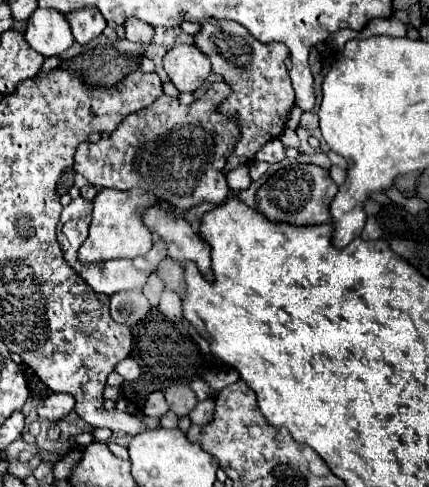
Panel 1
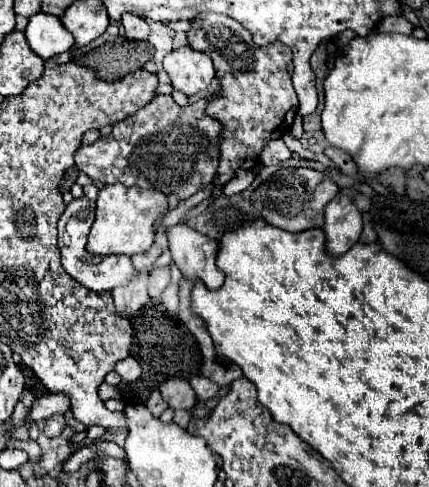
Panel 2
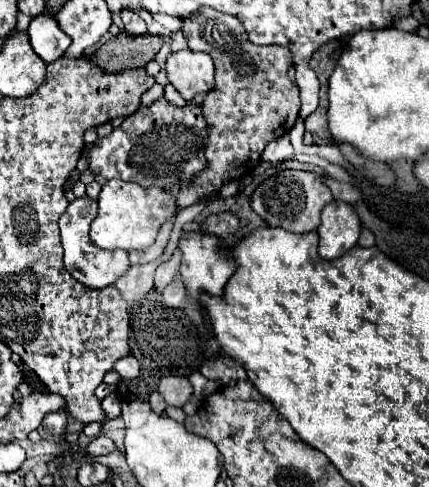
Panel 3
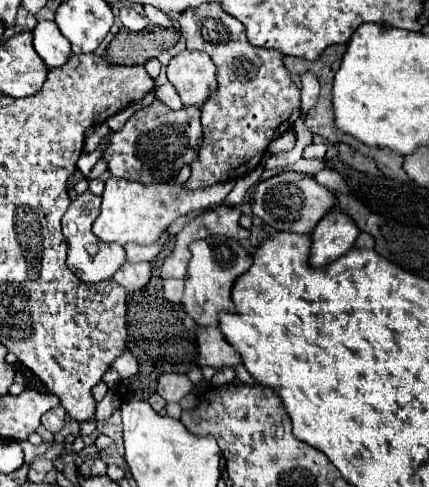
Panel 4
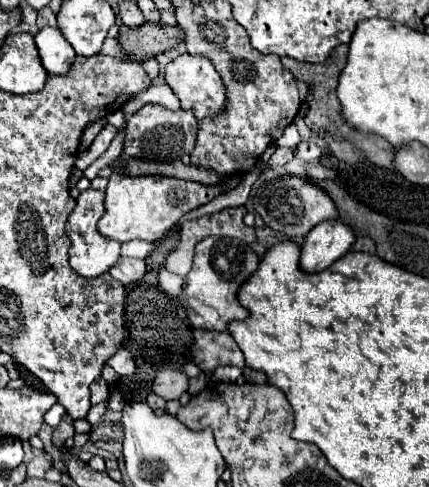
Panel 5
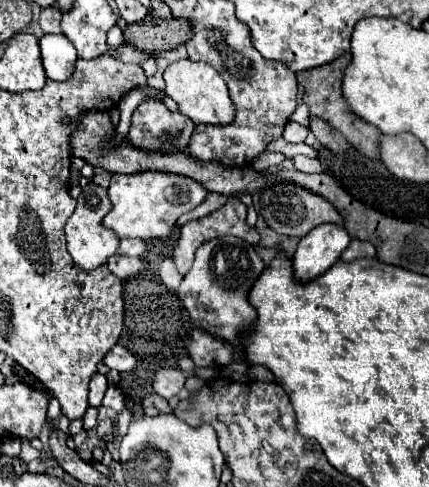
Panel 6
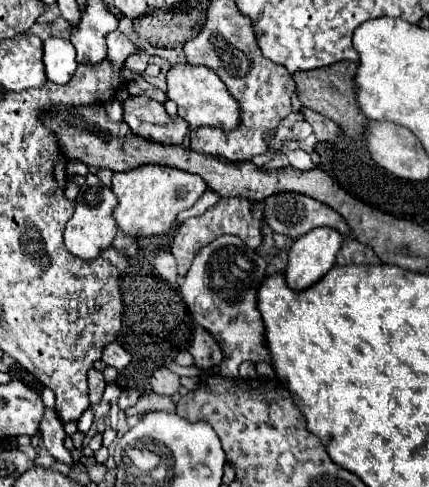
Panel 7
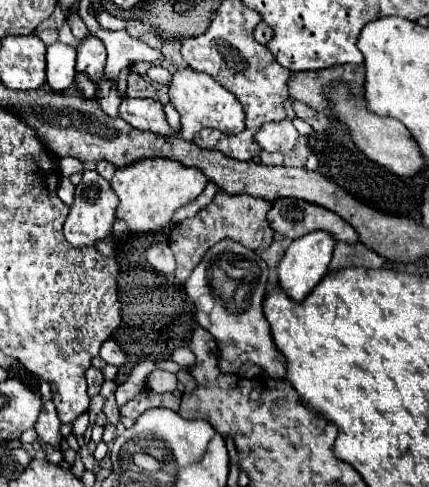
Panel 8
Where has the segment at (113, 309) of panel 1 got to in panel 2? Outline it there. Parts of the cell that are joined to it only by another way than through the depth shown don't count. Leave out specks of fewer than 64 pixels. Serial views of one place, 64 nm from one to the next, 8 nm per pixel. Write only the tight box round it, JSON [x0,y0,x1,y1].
[112,272,148,318]

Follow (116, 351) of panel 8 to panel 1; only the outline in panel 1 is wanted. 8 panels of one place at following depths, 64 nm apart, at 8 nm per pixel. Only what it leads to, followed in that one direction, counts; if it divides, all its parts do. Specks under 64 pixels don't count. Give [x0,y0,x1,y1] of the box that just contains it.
[116,358,140,382]

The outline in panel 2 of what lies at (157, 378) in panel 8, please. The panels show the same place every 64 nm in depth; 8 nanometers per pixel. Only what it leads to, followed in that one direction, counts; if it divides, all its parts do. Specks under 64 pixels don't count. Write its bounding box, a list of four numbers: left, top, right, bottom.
[160,378,198,410]

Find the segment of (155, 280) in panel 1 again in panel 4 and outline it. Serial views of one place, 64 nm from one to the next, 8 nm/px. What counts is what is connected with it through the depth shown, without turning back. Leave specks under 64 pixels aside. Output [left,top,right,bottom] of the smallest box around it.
[160,240,194,278]

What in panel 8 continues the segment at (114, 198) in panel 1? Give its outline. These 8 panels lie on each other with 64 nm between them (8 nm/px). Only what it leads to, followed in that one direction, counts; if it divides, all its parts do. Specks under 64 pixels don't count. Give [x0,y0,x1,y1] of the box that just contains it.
[110,160,206,232]

